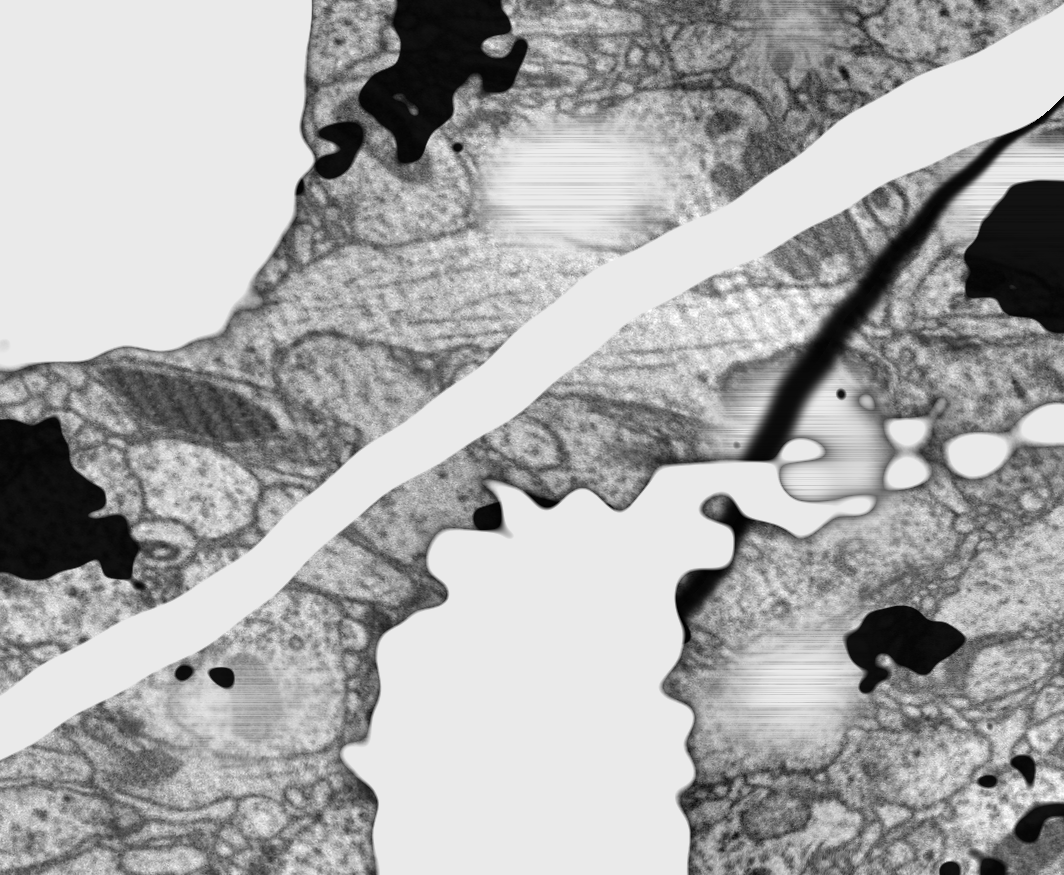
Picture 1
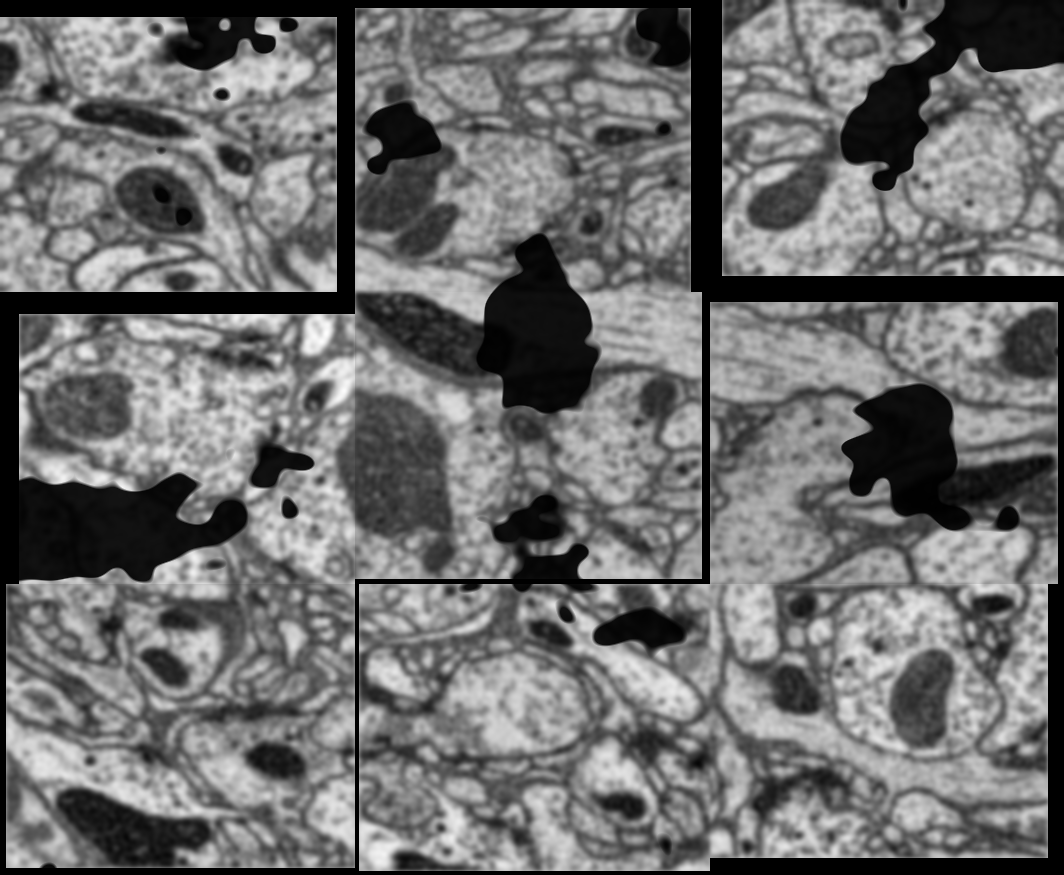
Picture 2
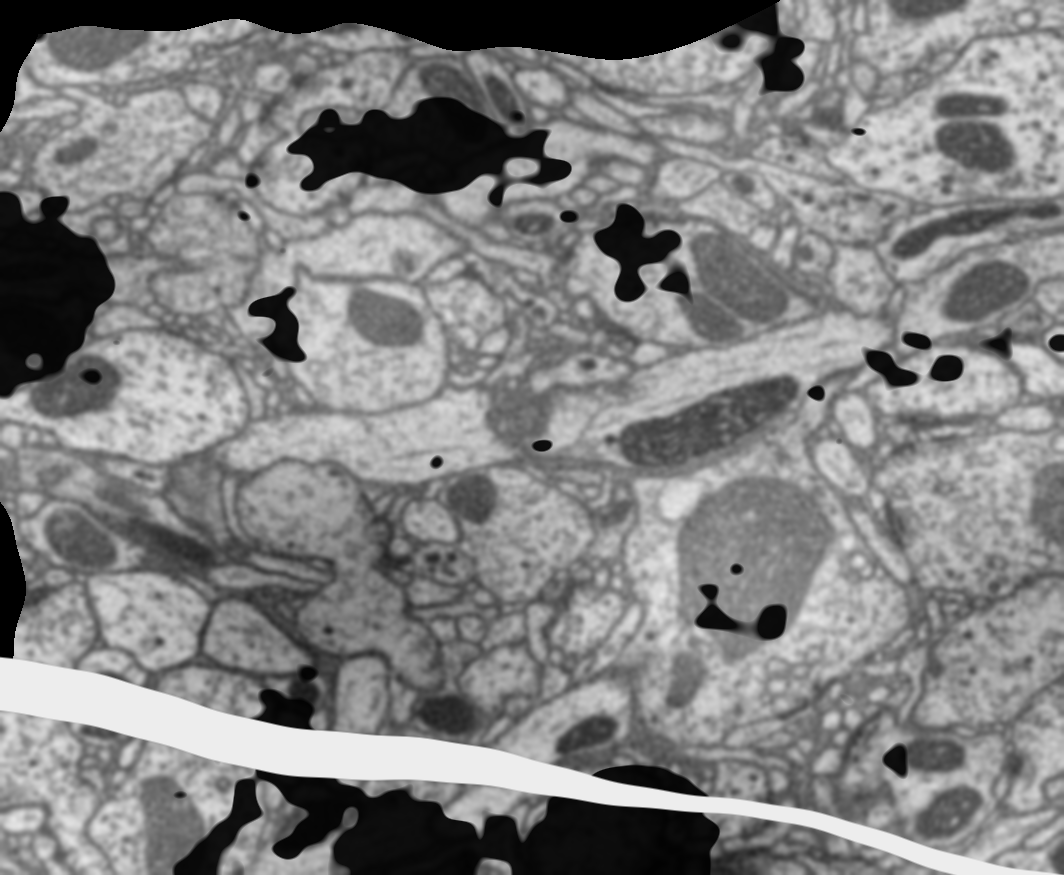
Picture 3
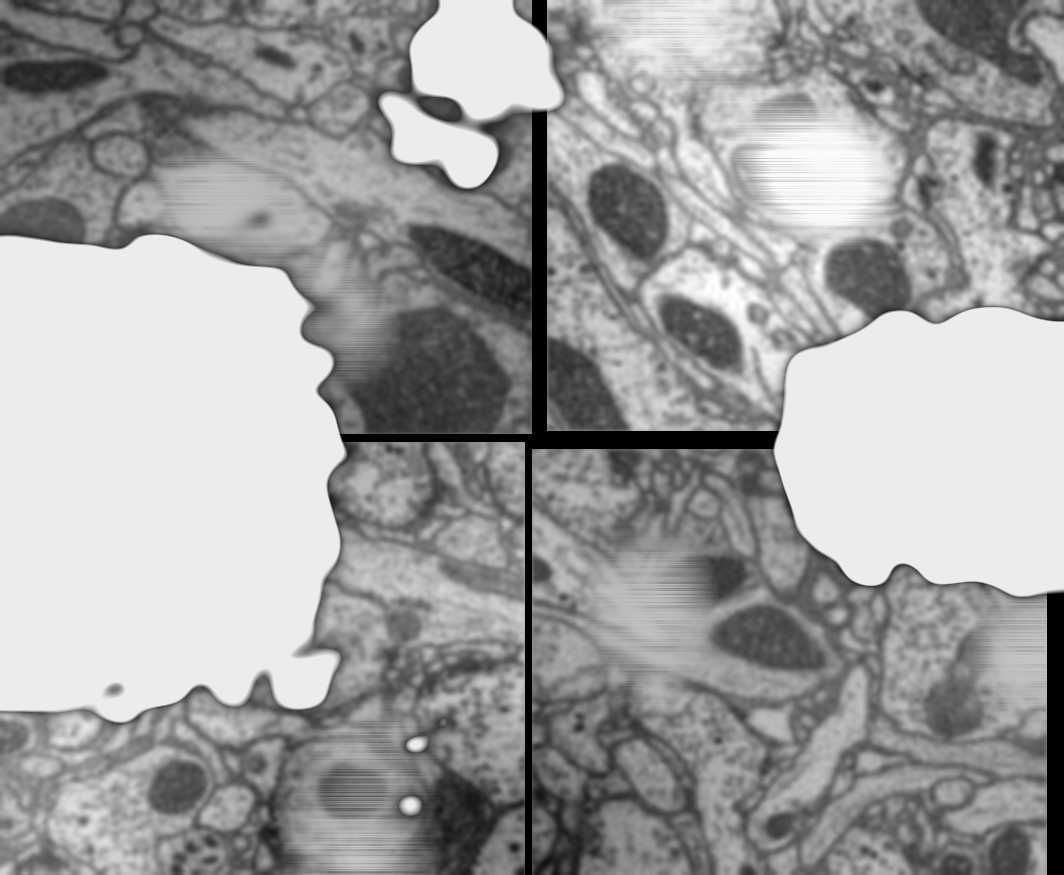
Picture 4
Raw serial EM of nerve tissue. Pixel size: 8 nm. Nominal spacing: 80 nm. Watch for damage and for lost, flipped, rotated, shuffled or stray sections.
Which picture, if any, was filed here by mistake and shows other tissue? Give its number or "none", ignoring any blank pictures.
none

